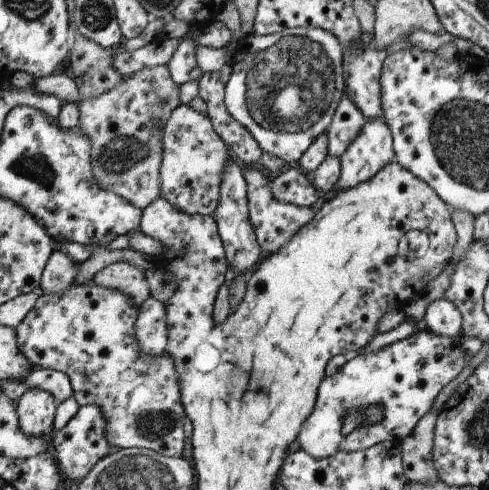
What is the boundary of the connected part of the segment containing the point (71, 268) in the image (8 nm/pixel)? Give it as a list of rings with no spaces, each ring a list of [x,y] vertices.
[[[65,251],[54,252],[46,263],[39,286],[40,294],[62,293],[70,289],[76,276],[78,276],[78,264],[74,264],[70,255]]]

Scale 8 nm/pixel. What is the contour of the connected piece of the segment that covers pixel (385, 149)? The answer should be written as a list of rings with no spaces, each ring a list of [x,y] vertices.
[[[366,118],[358,138],[348,146],[348,150],[340,156],[340,178],[332,188],[334,194],[342,190],[350,190],[362,182],[366,182],[372,176],[376,176],[384,166],[395,162],[395,152],[393,149],[393,134],[387,123],[379,118]]]

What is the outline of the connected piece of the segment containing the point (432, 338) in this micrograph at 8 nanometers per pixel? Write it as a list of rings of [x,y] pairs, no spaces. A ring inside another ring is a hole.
[[[426,328],[378,352],[357,354],[347,359],[338,372],[325,376],[320,383],[314,410],[296,438],[300,442],[300,449],[315,459],[323,459],[340,450],[366,450],[379,442],[398,444],[432,410],[440,390],[460,376],[467,364],[467,357],[465,349],[455,340],[434,334]],[[370,404],[380,406],[384,410],[384,418],[376,424],[360,426],[344,436],[342,420],[346,412],[360,410]]]

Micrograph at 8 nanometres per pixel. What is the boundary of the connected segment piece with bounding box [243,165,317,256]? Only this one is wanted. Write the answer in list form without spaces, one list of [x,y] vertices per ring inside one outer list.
[[[260,165],[245,166],[243,177],[246,179],[246,196],[248,197],[249,219],[260,250],[264,256],[274,254],[282,246],[288,244],[294,234],[298,234],[304,226],[310,224],[316,216],[316,211],[311,207],[299,207],[286,202],[278,202],[272,196],[271,179],[273,175]]]

